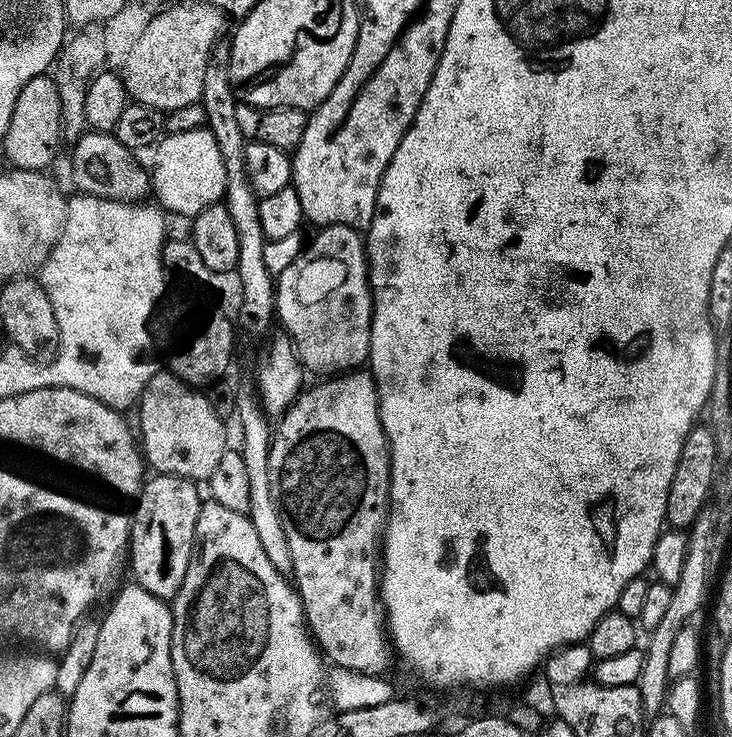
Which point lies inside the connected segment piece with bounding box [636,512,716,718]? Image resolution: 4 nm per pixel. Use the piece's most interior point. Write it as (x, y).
(687, 597)

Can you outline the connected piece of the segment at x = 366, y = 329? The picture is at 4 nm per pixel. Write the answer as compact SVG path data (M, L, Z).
M344 224L321 227L316 237L282 274L275 277L276 316L284 323L300 363L309 373L343 374L368 364L372 330L372 285L368 283L366 240L357 229Z

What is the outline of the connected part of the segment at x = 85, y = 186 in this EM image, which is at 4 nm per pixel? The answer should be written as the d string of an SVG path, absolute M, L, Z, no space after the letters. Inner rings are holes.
M85 131L72 147L72 180L85 196L97 196L103 200L127 200L140 202L150 192L150 172L136 161L137 153L122 146L111 132Z

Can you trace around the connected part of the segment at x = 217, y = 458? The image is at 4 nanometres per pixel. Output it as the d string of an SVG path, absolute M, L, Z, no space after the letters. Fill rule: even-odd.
M161 370L154 374L154 378L150 378L150 382L146 382L144 387L144 393L141 394L138 401L138 408L140 407L140 432L138 428L138 440L142 445L142 455L146 461L147 467L151 469L153 473L163 474L166 476L181 476L187 480L193 482L211 481L214 470L218 470L218 462L222 462L222 454L229 447L228 436L224 433L225 421L214 410L214 406L210 406L207 395L203 391L197 390L193 385L184 383L175 372L171 370Z

